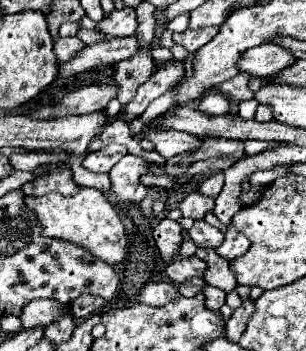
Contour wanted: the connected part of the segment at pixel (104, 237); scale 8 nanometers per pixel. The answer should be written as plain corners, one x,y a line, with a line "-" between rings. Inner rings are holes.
81,188
71,196
49,192
45,196
25,196
25,202
27,208
31,208
37,214
45,236
55,236
61,240
71,240
75,244
81,244
107,264
117,264
125,258
127,254
125,228
103,192
95,188

